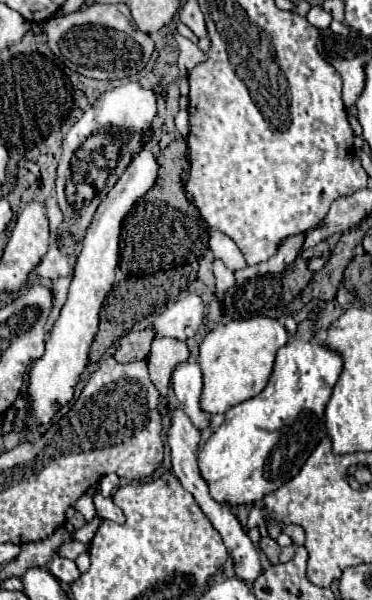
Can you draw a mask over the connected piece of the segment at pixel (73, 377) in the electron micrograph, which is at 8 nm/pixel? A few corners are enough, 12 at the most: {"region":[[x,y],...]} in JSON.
{"region":[[156,122],[98,206],[28,374],[28,426],[74,394],[112,288],[122,220],[158,178]]}

